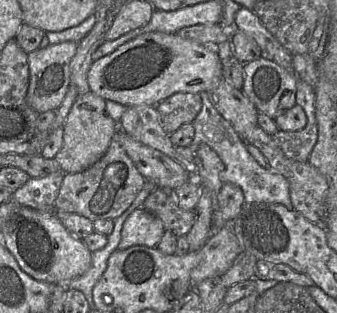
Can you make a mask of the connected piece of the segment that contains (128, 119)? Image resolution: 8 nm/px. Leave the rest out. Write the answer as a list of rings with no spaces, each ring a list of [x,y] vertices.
[[[129,106],[119,122],[119,128],[127,135],[156,149],[178,163],[192,175],[196,171],[194,162],[189,162],[177,155],[170,135],[163,129],[156,106]]]

